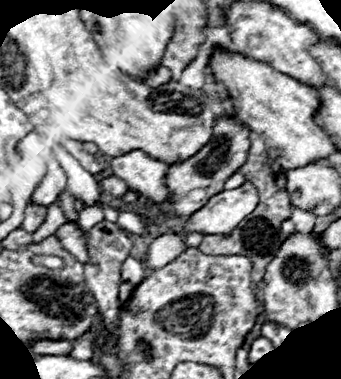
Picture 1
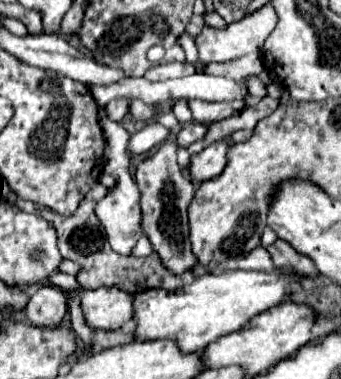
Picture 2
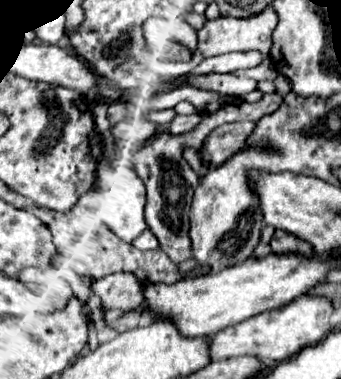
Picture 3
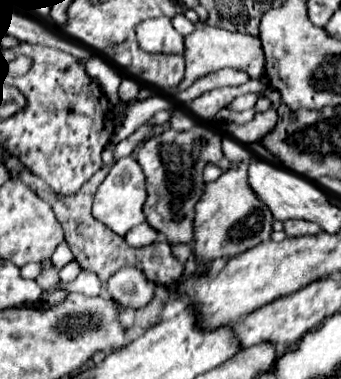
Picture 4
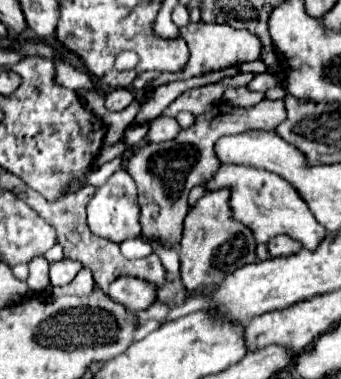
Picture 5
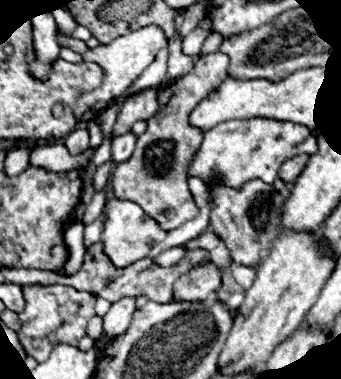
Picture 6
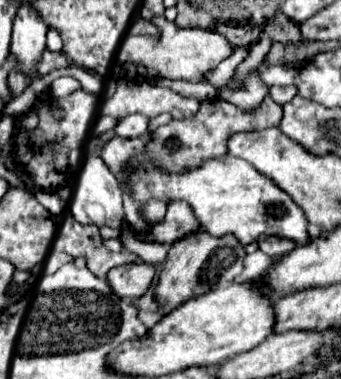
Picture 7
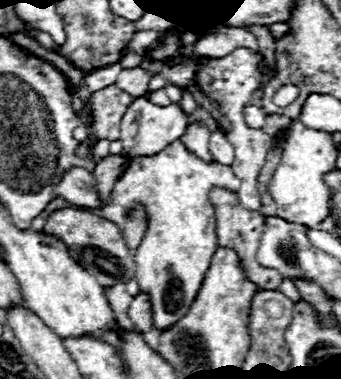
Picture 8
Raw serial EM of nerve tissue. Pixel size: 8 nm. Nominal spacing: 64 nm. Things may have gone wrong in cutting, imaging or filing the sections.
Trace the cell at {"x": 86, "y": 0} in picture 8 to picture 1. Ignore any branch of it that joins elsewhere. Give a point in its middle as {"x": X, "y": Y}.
{"x": 299, "y": 291}

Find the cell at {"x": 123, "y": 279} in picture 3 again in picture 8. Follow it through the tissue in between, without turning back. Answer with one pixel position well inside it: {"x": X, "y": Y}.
{"x": 77, "y": 188}

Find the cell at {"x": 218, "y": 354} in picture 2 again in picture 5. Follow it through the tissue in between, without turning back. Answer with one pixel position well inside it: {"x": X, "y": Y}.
{"x": 294, "y": 329}

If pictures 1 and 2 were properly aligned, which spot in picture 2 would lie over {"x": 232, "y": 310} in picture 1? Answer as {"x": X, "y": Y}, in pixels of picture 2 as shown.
{"x": 33, "y": 181}

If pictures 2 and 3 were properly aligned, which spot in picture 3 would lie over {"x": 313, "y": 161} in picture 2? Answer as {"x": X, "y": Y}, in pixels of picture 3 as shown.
{"x": 313, "y": 159}

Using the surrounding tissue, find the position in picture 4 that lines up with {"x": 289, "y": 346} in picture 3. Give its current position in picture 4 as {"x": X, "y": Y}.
{"x": 292, "y": 332}

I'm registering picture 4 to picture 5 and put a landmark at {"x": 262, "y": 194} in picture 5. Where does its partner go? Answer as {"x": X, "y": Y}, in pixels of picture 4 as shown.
{"x": 272, "y": 182}

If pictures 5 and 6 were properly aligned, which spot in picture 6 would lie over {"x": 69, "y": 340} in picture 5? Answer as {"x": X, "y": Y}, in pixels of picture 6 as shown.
{"x": 164, "y": 370}

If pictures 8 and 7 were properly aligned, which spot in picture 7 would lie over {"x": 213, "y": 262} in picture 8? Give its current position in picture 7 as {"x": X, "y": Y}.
{"x": 244, "y": 163}

